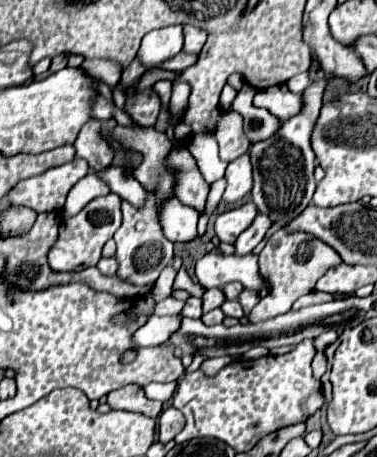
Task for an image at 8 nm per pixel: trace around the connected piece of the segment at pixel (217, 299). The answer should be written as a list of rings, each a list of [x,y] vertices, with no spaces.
[[[209,288],[203,294],[203,312],[209,312],[213,308],[219,308],[225,302],[225,296],[221,292],[221,288]]]

